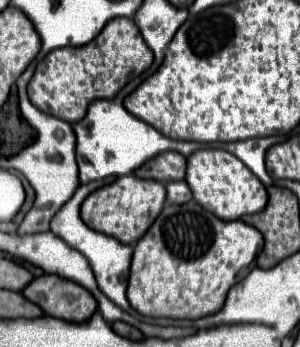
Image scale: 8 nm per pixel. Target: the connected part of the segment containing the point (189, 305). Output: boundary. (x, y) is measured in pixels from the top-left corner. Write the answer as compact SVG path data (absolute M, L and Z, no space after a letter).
M194 200L186 204L166 204L150 230L134 244L128 300L136 312L152 318L198 320L214 314L224 306L228 290L236 284L238 272L256 260L262 242L262 234L254 226L244 224L242 220L220 220L212 212L200 208Z

